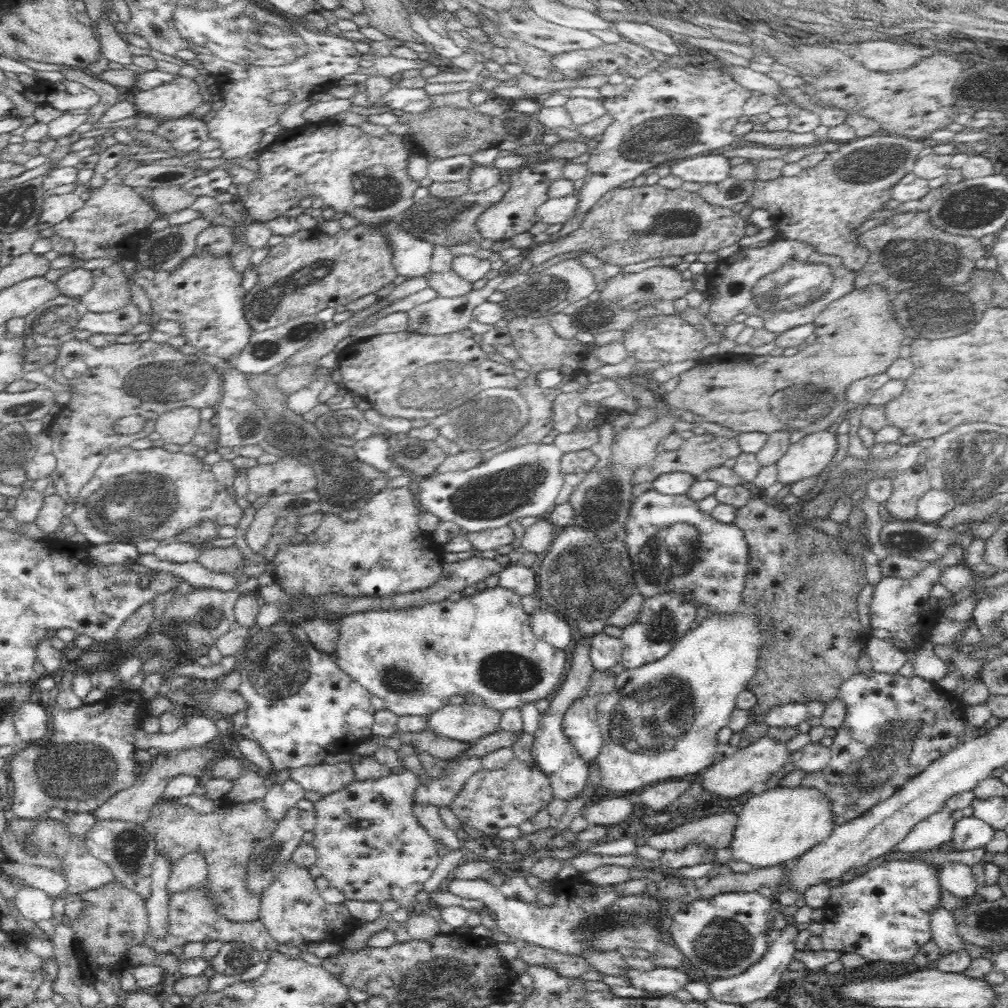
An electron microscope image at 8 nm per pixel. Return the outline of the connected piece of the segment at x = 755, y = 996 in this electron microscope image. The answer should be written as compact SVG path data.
M794 922L793 924L786 925L780 931L780 936L772 941L772 946L768 948L766 954L758 962L752 964L752 967L748 968L748 970L744 970L740 975L732 976L732 978L707 980L706 987L708 992L710 992L710 997L716 1002L741 1006L766 998L779 985L783 984L780 976L782 976L782 972L788 968L788 964L794 958L794 952L797 950L794 947L796 936L798 936L798 924Z

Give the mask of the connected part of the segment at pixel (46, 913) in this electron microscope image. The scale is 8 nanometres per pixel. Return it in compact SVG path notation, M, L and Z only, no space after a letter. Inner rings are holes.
M16 885L14 903L20 914L32 920L34 923L39 920L50 920L52 916L52 904L54 899L44 891L28 885Z

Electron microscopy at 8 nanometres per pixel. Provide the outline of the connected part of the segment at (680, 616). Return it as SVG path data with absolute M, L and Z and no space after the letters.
M668 592L645 599L636 622L625 626L619 637L622 643L620 661L624 668L634 670L664 658L672 650L673 644L676 644L694 626L694 618L696 618L696 604L681 592L676 595Z

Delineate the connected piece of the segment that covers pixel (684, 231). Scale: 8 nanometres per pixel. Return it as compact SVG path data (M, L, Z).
M658 183L629 188L618 186L596 201L578 230L555 242L526 251L524 256L534 267L538 267L551 258L555 261L562 258L566 252L582 250L604 264L625 267L670 256L717 252L746 237L748 223L747 218L732 209L708 204L698 191L692 193L681 188L668 189Z

